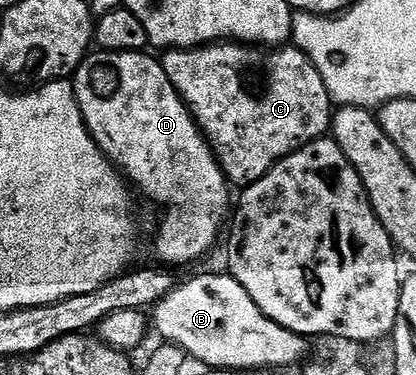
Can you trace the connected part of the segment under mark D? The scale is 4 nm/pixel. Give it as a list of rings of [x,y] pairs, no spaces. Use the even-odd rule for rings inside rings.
[[[99,50],[88,53],[73,75],[73,85],[81,116],[93,140],[103,149],[103,155],[115,163],[138,193],[140,190],[149,201],[167,209],[163,214],[163,223],[159,226],[155,250],[163,261],[160,263],[176,268],[175,266],[183,266],[186,262],[197,261],[202,254],[207,254],[214,248],[215,241],[219,238],[219,229],[226,218],[228,221],[229,211],[233,206],[233,190],[210,142],[195,123],[191,109],[173,88],[162,61],[158,57],[150,58],[149,55],[150,53],[138,50]]]

